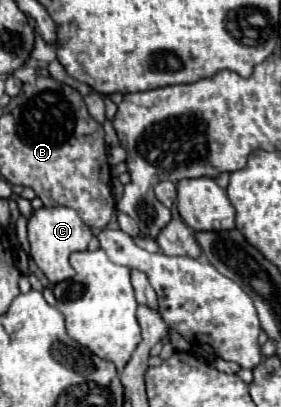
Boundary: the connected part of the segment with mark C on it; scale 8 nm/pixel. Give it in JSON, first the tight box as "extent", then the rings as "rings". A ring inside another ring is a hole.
{"extent":[28,207,92,283],"rings":[[[42,207],[34,211],[34,215],[28,221],[28,241],[30,241],[30,257],[36,263],[36,267],[48,277],[50,283],[60,283],[64,279],[74,277],[74,269],[68,261],[70,253],[84,251],[92,239],[90,227],[80,219],[80,215],[74,209],[68,207]]]}

